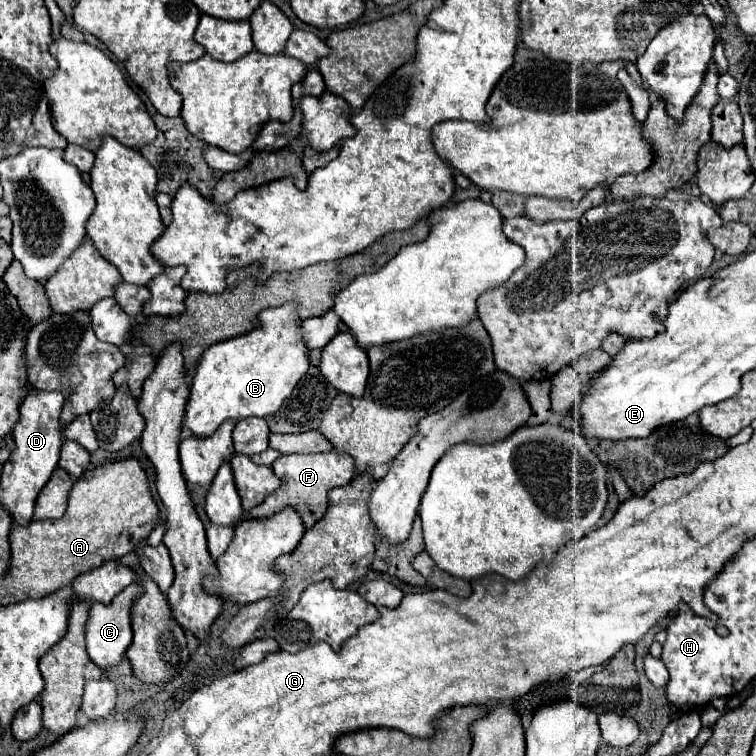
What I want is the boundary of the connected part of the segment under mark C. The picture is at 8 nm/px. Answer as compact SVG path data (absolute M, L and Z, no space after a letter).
M134 581L132 585L128 585L128 589L124 589L122 593L116 595L116 599L112 601L112 605L100 605L100 601L92 603L90 609L90 619L86 623L86 647L88 647L88 655L90 659L102 667L108 669L116 663L120 663L124 651L128 649L130 641L132 641L132 627L130 627L130 611L132 611L132 603L142 595L142 583Z

